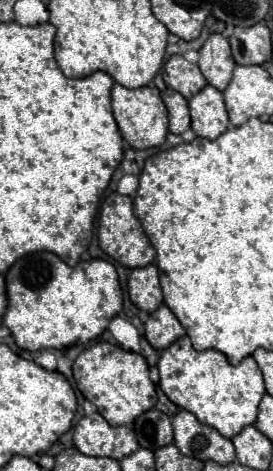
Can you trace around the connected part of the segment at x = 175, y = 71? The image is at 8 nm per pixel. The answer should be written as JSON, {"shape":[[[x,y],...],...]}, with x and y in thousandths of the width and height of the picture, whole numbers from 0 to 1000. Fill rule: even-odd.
{"shape":[[[634,117],[604,130],[597,168],[612,185],[670,197],[670,206],[685,210],[758,180],[758,168],[744,163],[736,146],[714,134],[692,134],[670,117]]]}

